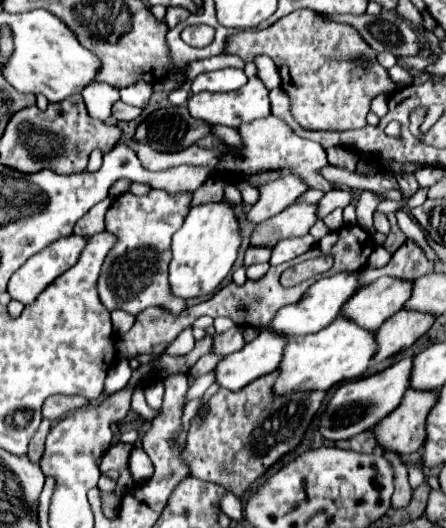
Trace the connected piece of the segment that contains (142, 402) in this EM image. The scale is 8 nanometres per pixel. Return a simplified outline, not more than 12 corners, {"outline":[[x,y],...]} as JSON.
{"outline":[[145,386],[132,394],[131,409],[142,418],[152,420],[160,410],[152,410],[145,399]]}

